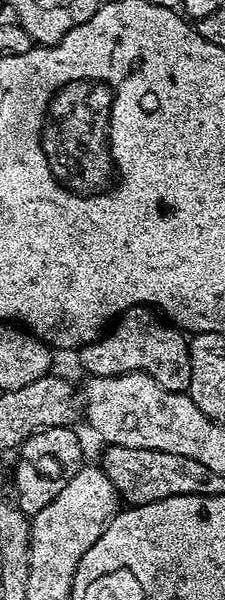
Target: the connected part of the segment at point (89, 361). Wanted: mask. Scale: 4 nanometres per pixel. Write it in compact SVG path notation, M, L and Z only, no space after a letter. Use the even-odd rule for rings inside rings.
M130 307L111 324L107 333L79 348L78 355L89 376L114 377L131 371L141 371L154 377L154 381L162 385L162 389L187 392L190 385L188 345L185 332L165 321L153 308Z

